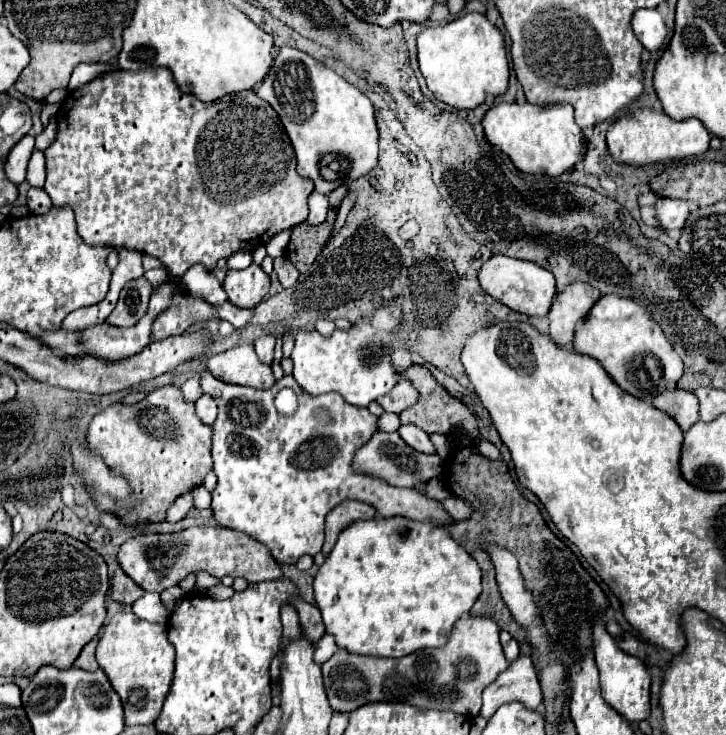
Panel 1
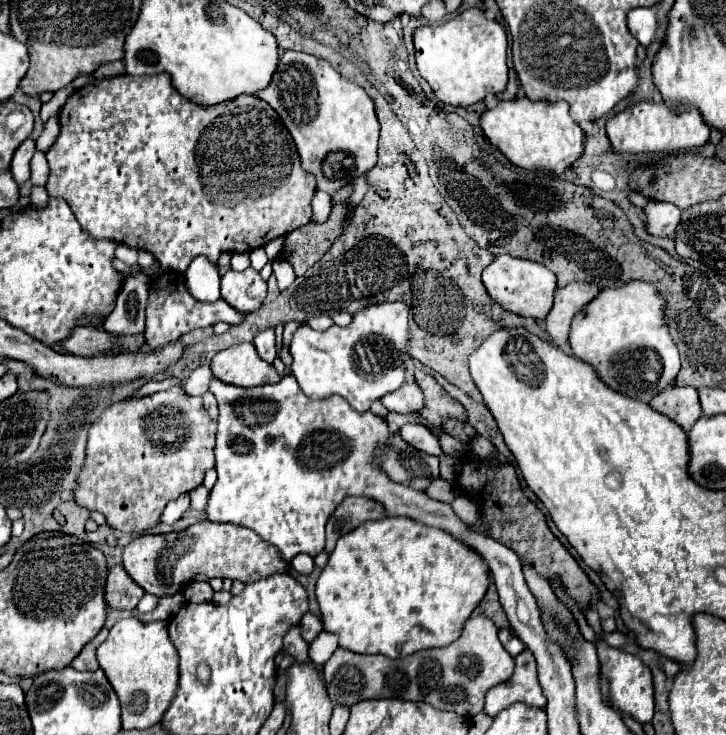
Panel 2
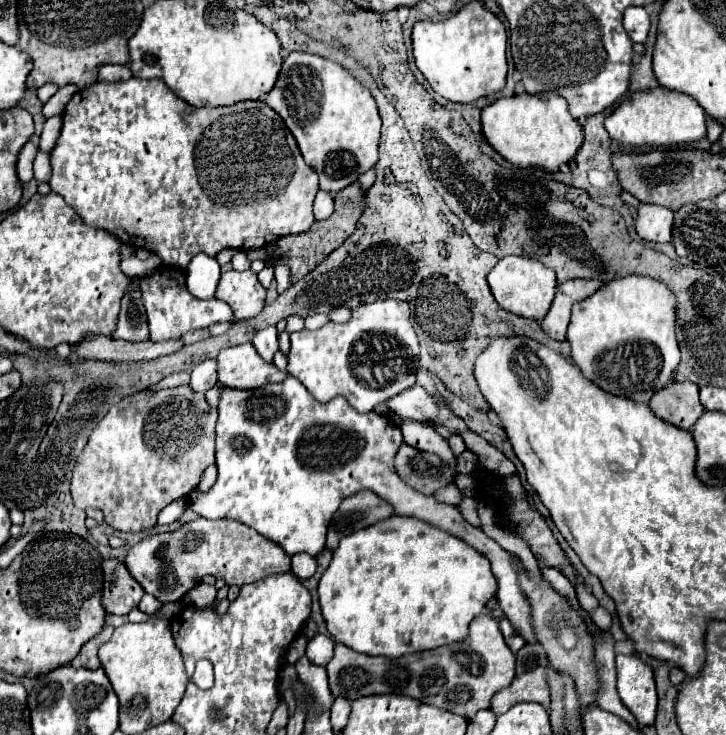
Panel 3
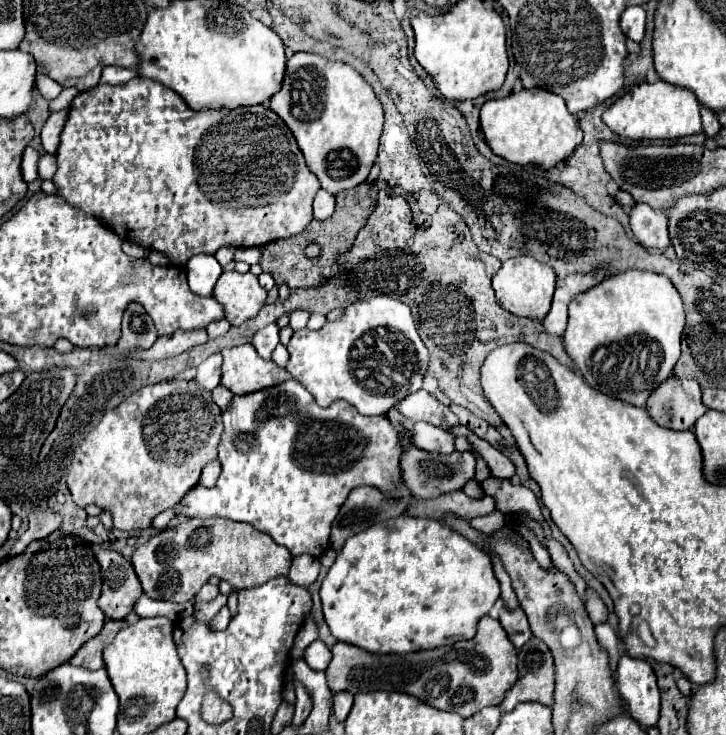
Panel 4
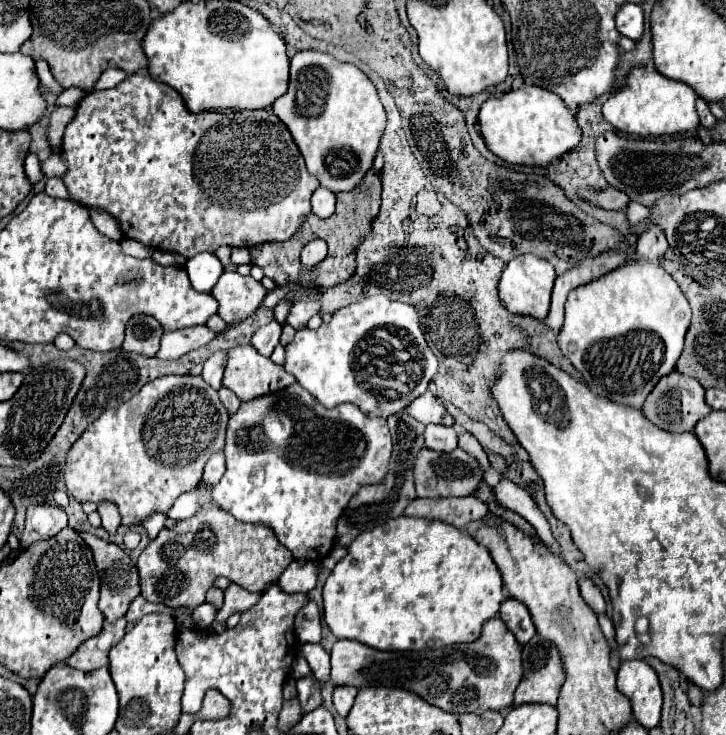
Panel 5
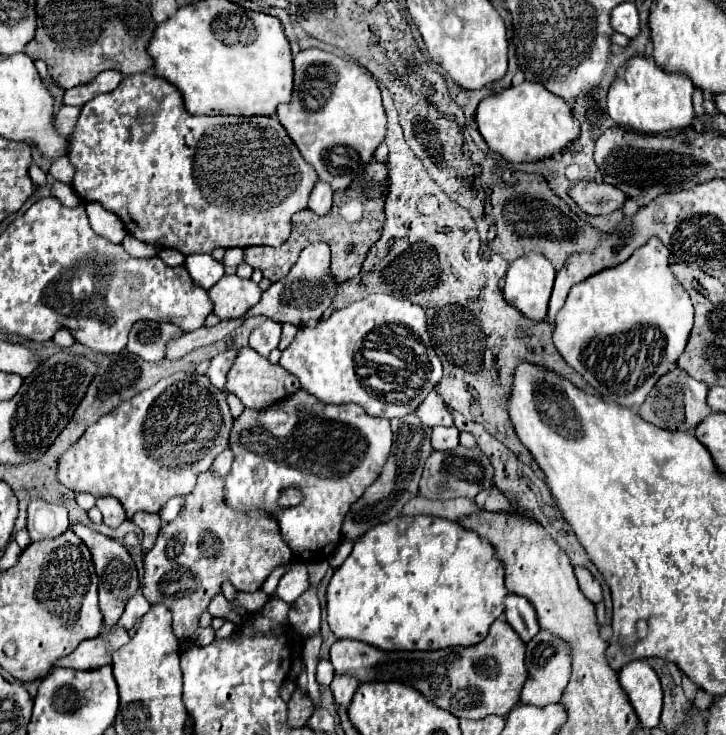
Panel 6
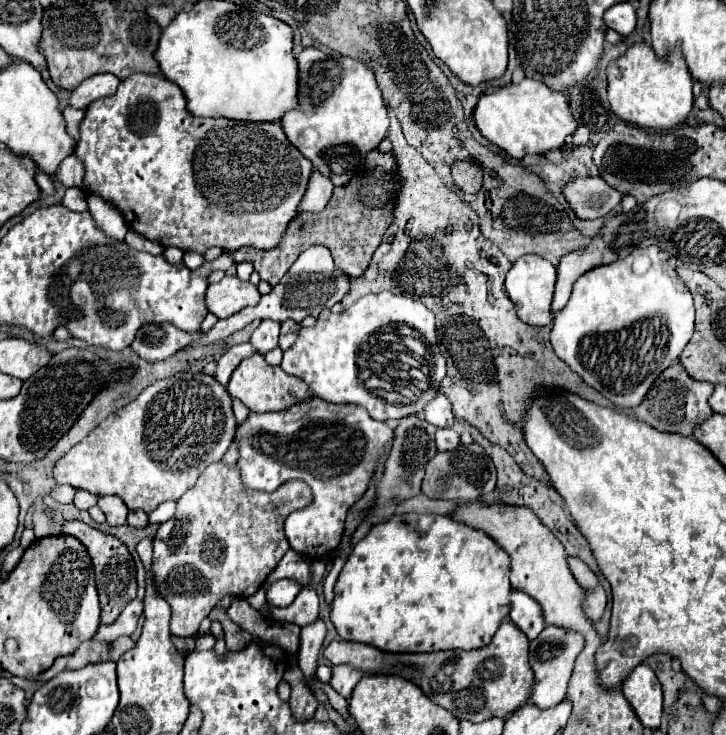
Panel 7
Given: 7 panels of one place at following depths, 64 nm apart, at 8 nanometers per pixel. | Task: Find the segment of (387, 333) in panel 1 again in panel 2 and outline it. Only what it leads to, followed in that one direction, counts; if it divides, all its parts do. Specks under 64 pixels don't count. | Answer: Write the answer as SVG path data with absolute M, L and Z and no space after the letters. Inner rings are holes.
M382 302L372 304L360 314L354 314L354 320L346 326L330 326L328 330L312 330L306 324L302 324L292 338L290 354L292 354L292 374L296 376L300 388L306 392L308 398L328 398L332 394L338 394L350 402L350 406L358 412L370 410L374 400L380 400L388 392L394 392L402 384L406 384L406 366L404 358L408 354L410 344L410 326L408 326L408 306L404 302ZM360 362L372 362L372 372L364 372L360 368Z

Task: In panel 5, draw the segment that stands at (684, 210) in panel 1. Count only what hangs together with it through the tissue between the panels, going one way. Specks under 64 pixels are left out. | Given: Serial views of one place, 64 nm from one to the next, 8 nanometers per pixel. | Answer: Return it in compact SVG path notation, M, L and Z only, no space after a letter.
M638 202L628 204L626 216L629 224L635 226L643 222L648 227L637 240L636 258L600 276L600 280L592 280L592 284L574 288L568 294L564 324L558 334L560 350L596 394L634 408L642 408L646 396L652 392L656 382L674 370L676 360L680 358L680 352L684 348L684 336L692 318L692 310L684 292L660 264L664 252L668 250L668 242L660 227L648 222L648 212L650 210Z

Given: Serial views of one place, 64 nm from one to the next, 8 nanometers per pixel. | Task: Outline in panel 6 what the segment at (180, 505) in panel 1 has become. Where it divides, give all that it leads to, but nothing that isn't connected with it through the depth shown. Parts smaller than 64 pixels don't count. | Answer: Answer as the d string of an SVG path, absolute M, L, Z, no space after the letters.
M138 512L136 516L132 516L132 522L136 526L142 528L144 532L144 538L142 538L142 550L148 552L152 546L154 546L154 540L158 536L158 530L160 530L160 518L156 518L156 514L144 514L144 512Z

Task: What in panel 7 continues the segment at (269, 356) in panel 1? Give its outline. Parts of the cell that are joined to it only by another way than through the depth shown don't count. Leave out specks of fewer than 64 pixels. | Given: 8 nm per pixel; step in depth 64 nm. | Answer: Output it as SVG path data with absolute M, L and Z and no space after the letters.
M264 320L260 326L252 332L250 342L256 344L260 354L266 354L268 350L278 346L278 336L280 336L280 322L276 320Z

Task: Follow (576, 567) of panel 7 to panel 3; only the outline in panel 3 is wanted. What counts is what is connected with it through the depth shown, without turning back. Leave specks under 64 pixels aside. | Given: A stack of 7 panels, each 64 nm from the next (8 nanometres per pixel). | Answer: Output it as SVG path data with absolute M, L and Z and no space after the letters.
M598 606L598 608L590 614L590 618L592 618L592 622L594 622L598 628L602 628L602 630L608 630L610 624L612 624L610 612L608 612L606 608L602 608L602 606Z

